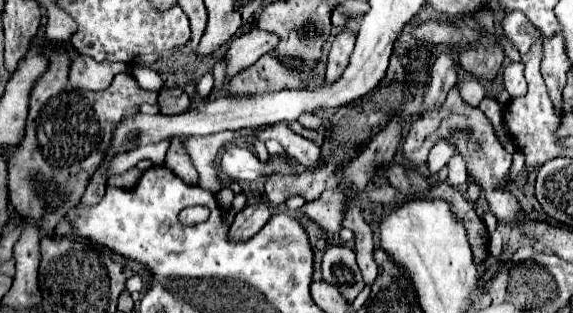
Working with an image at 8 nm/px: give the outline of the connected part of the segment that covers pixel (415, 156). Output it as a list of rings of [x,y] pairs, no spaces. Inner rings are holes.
[[[457,85],[447,93],[443,105],[439,105],[437,109],[431,109],[429,113],[421,115],[409,129],[401,149],[405,153],[405,157],[413,163],[413,165],[421,165],[427,161],[429,149],[435,145],[437,139],[451,139],[457,145],[457,151],[463,153],[467,157],[467,171],[469,177],[481,185],[491,213],[497,219],[503,221],[513,221],[513,217],[519,215],[519,203],[509,195],[509,191],[505,191],[505,181],[507,181],[507,173],[511,167],[511,155],[503,149],[501,141],[495,135],[493,125],[489,125],[489,119],[485,117],[485,113],[477,107],[471,107],[467,101],[461,99]]]

